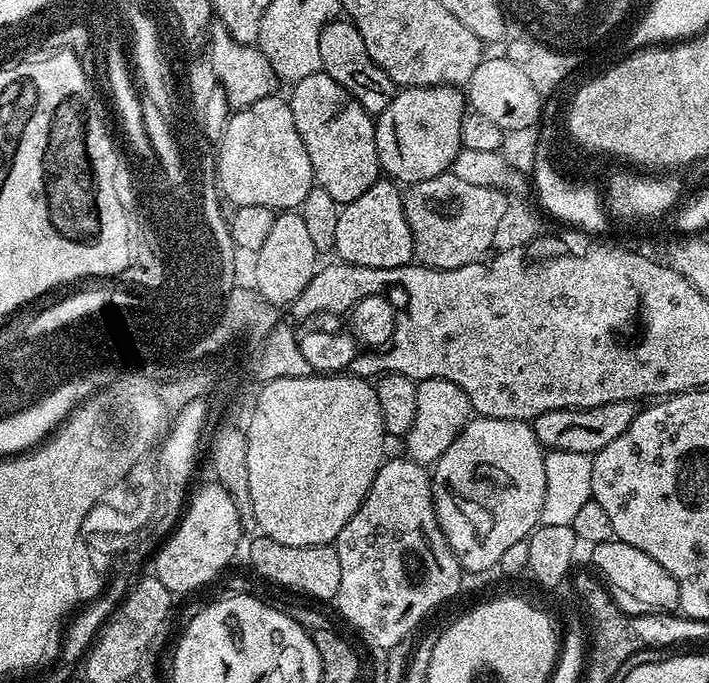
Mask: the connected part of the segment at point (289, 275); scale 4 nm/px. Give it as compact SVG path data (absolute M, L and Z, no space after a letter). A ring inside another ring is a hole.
M284 210L277 215L274 226L270 226L270 234L257 254L257 286L255 291L259 297L277 306L290 306L306 290L310 278L318 271L318 253L313 240L309 237L306 226L302 222L299 211Z

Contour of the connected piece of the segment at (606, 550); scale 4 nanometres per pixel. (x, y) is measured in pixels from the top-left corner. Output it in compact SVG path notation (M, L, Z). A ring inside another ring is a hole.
M618 539L607 540L601 544L591 545L592 564L597 573L602 577L603 583L617 597L625 596L632 604L644 610L651 610L653 613L671 613L679 609L680 599L678 598L678 582L650 554L638 550L638 546L630 546Z

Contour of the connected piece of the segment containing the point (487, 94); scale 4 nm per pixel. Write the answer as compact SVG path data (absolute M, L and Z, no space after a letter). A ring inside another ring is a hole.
M489 55L480 61L466 85L466 100L471 111L491 118L506 134L534 129L541 123L542 94L530 82L520 64L507 55Z

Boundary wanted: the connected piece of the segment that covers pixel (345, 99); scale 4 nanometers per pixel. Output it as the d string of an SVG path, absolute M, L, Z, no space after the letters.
M322 70L293 83L290 89L292 96L288 105L294 114L294 126L298 126L298 134L306 146L306 154L310 154L315 183L341 206L354 202L354 198L366 194L382 176L373 117Z

